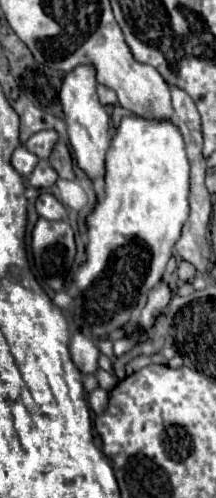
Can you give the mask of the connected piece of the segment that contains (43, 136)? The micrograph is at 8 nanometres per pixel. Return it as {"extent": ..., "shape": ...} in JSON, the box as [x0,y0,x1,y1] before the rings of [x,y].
{"extent":[24,131,58,159],"shape":[[[38,131],[24,145],[26,145],[28,151],[38,155],[40,159],[48,159],[48,155],[50,155],[50,151],[52,151],[56,141],[58,141],[58,133],[56,131]]]}

